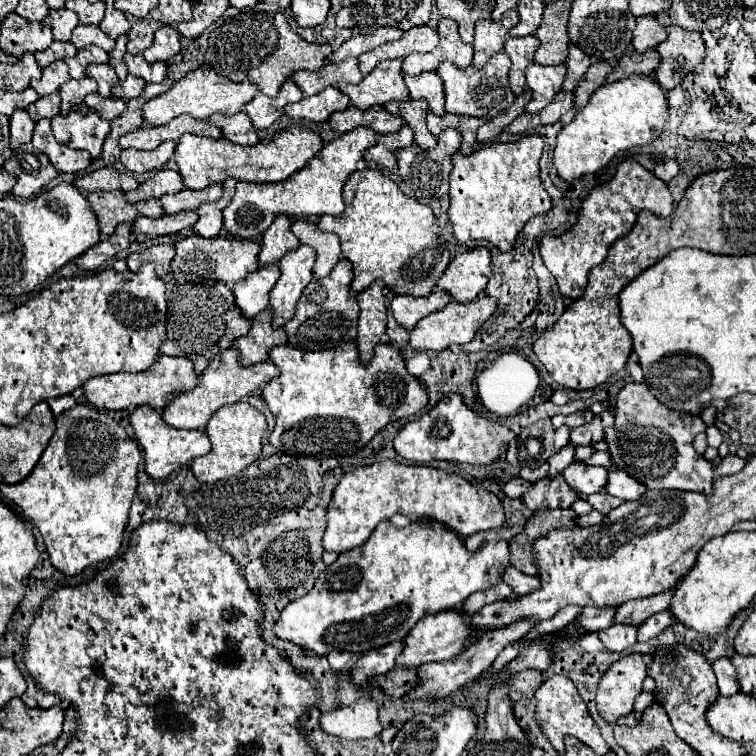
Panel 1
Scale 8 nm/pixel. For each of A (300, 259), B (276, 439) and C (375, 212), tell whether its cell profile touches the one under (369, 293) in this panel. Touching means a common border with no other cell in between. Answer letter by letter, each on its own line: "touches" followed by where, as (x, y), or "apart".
A: apart
B: touches (358, 356)
C: touches (371, 283)

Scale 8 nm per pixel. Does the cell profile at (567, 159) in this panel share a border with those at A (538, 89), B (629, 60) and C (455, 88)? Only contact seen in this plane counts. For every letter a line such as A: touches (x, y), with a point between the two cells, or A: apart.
A: apart
B: touches (628, 76)
C: apart

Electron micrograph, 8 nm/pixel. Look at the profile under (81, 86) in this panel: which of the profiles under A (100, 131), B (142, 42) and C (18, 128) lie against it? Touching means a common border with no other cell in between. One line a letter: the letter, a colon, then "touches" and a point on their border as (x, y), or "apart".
A: touches (70, 108)
B: apart
C: apart

